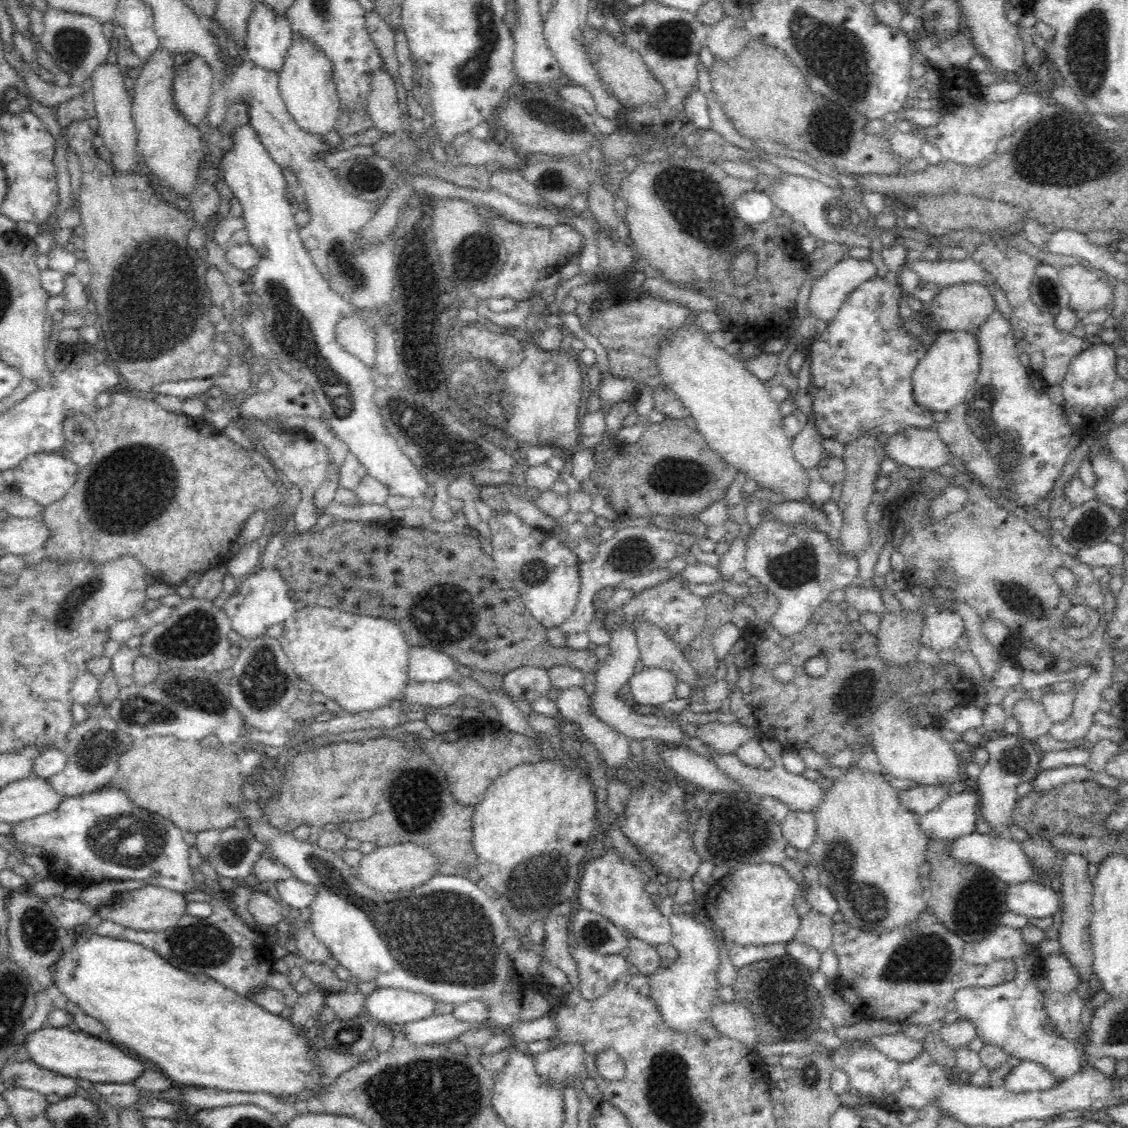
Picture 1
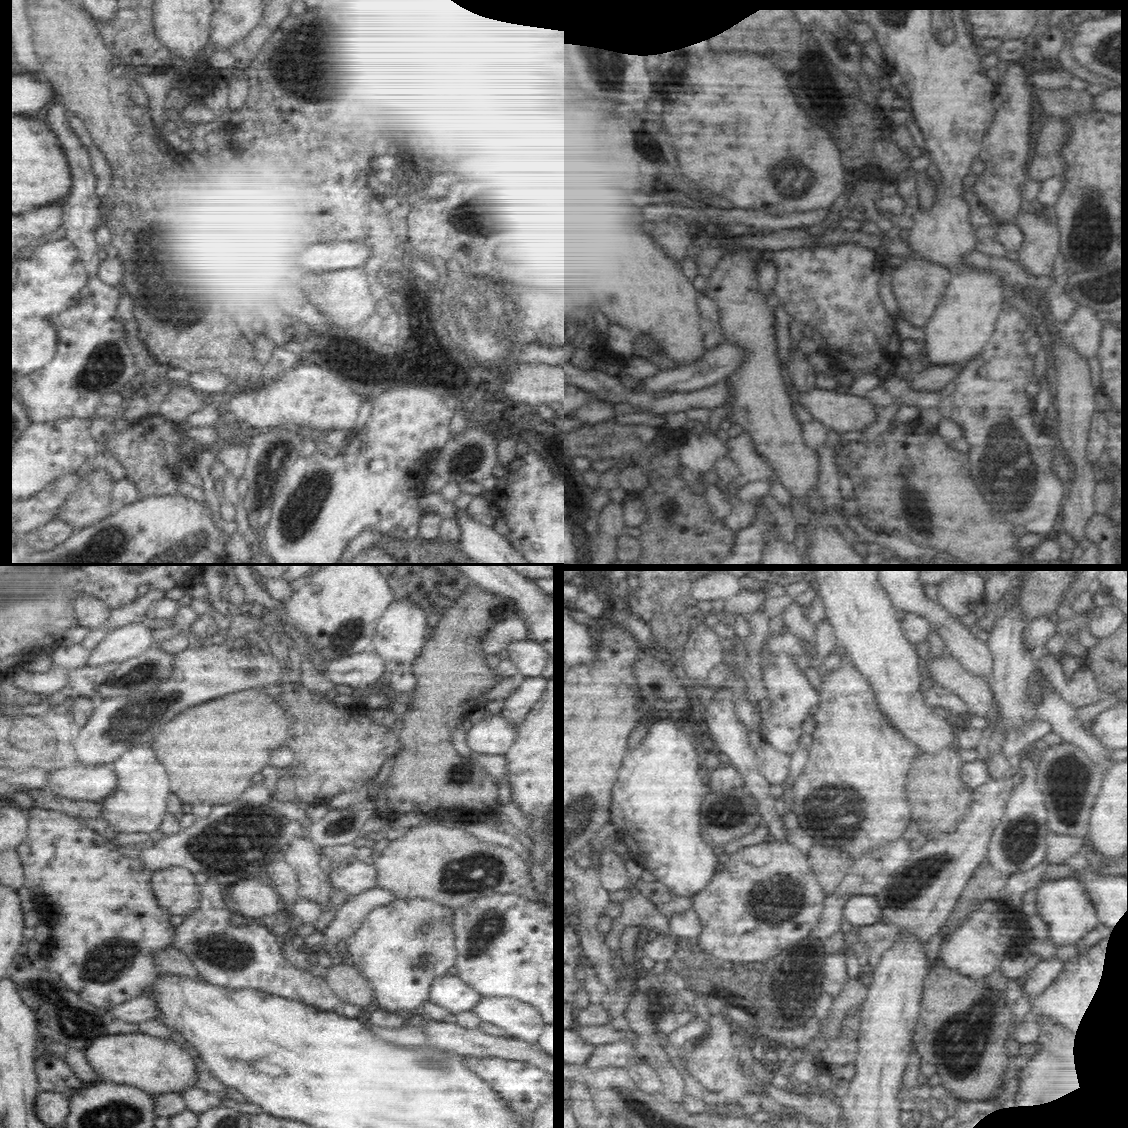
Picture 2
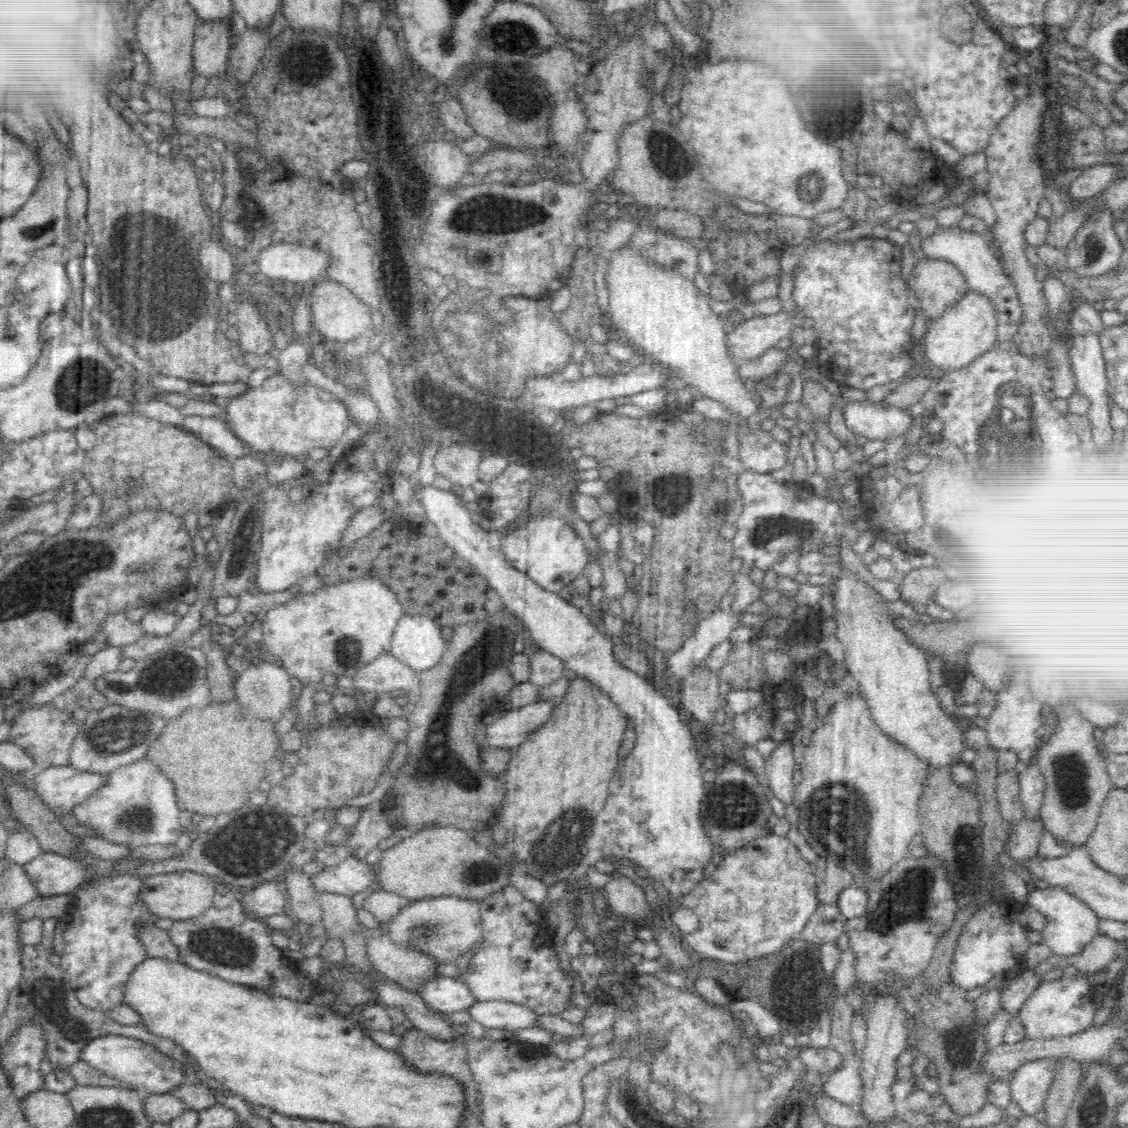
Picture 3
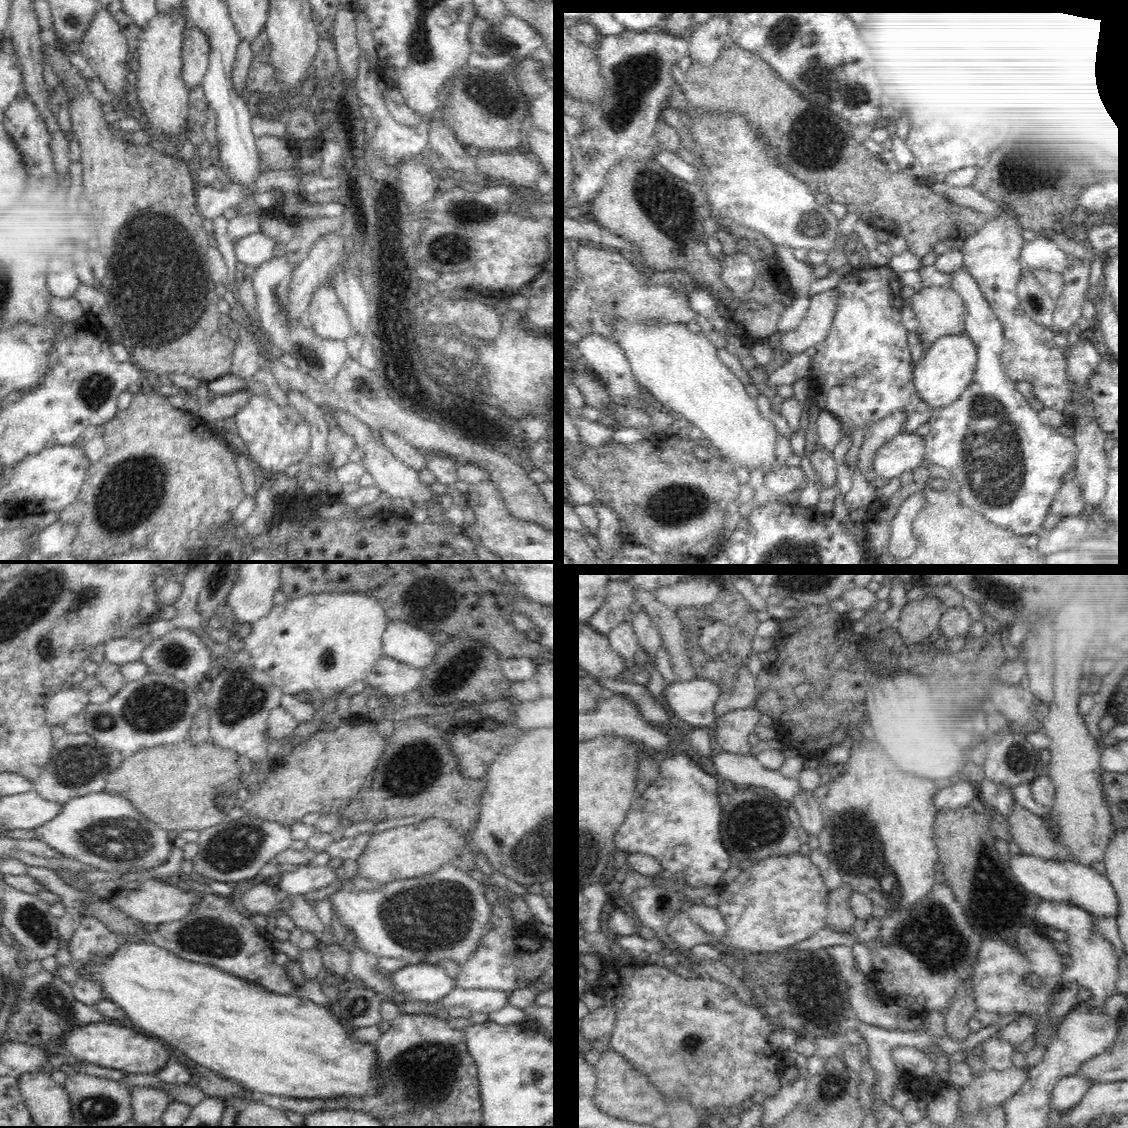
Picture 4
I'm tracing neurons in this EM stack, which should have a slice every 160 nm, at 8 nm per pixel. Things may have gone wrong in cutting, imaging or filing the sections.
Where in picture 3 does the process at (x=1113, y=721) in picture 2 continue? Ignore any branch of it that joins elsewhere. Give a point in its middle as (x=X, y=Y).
(x=1121, y=740)

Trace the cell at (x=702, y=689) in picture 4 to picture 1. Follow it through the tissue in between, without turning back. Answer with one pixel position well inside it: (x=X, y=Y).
(x=651, y=687)

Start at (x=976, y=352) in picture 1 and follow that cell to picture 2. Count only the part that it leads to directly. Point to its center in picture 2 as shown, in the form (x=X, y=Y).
(x=965, y=320)

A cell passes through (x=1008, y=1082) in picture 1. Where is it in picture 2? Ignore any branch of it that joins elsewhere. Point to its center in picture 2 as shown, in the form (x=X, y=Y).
(x=1036, y=1080)

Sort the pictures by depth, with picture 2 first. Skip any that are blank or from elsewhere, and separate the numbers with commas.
2, 3, 4, 1

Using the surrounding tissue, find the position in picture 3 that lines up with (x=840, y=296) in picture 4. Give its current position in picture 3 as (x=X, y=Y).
(x=847, y=273)

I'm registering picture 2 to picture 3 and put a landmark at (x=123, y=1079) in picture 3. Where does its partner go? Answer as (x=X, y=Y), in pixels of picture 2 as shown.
(x=111, y=1080)

